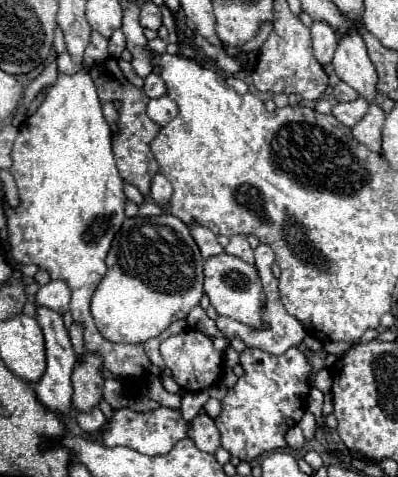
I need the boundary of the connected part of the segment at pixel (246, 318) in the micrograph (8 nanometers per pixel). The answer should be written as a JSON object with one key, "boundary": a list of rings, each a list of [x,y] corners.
{"boundary":[[[223,251],[221,255],[209,257],[205,261],[203,275],[205,275],[203,289],[209,295],[209,301],[219,315],[227,315],[227,317],[237,319],[245,325],[263,327],[261,313],[263,313],[263,305],[265,305],[265,293],[263,293],[257,269],[251,263],[245,263],[243,259],[233,257]]]}

